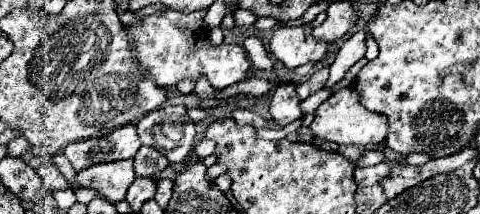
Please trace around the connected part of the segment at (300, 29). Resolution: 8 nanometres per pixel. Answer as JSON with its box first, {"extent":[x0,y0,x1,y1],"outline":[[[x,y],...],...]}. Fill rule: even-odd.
{"extent":[271,26,329,68],"outline":[[[279,26],[271,36],[271,52],[287,68],[317,64],[325,60],[329,44],[313,38],[313,26]]]}

